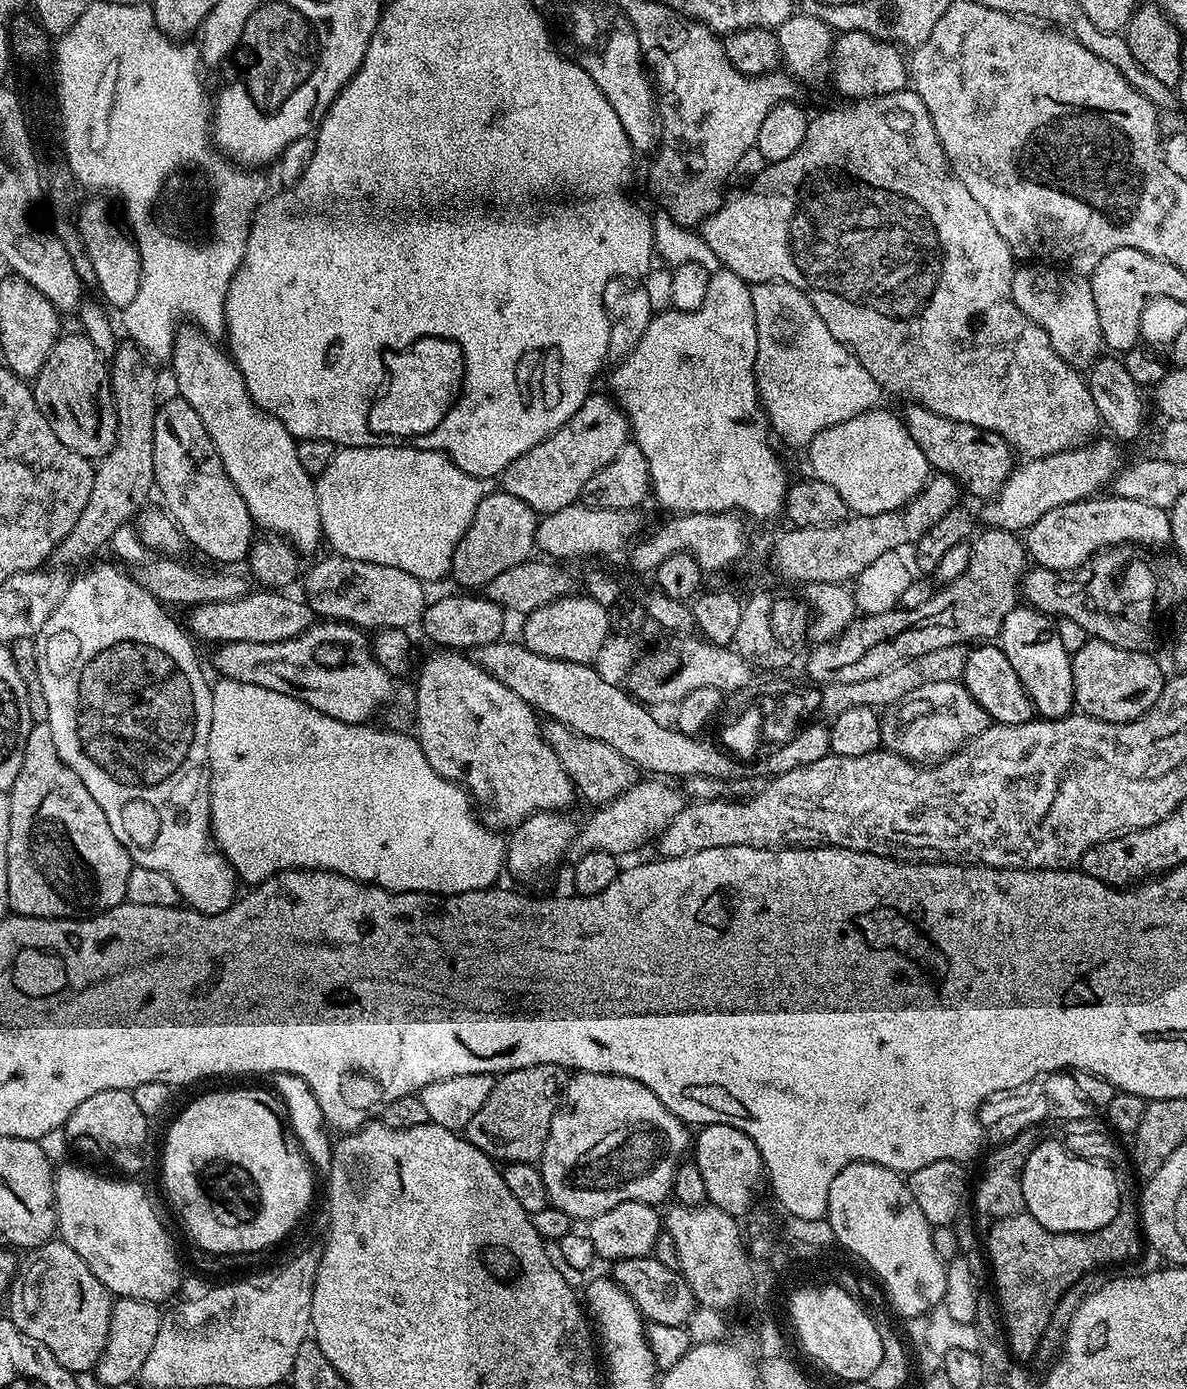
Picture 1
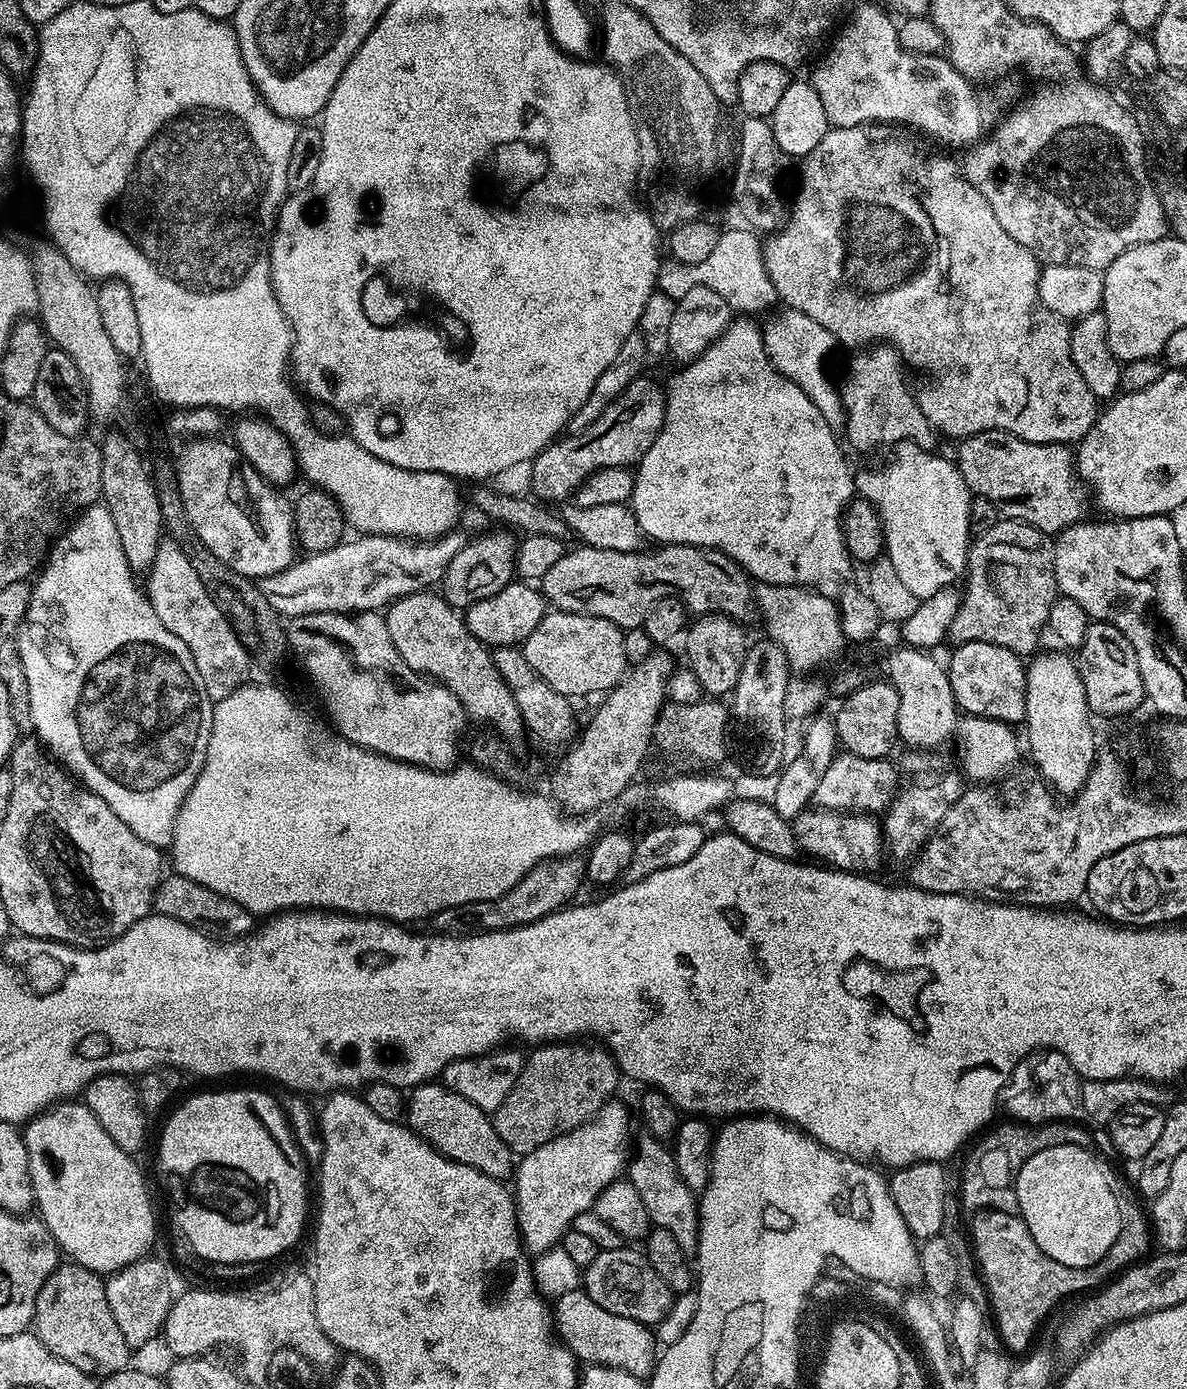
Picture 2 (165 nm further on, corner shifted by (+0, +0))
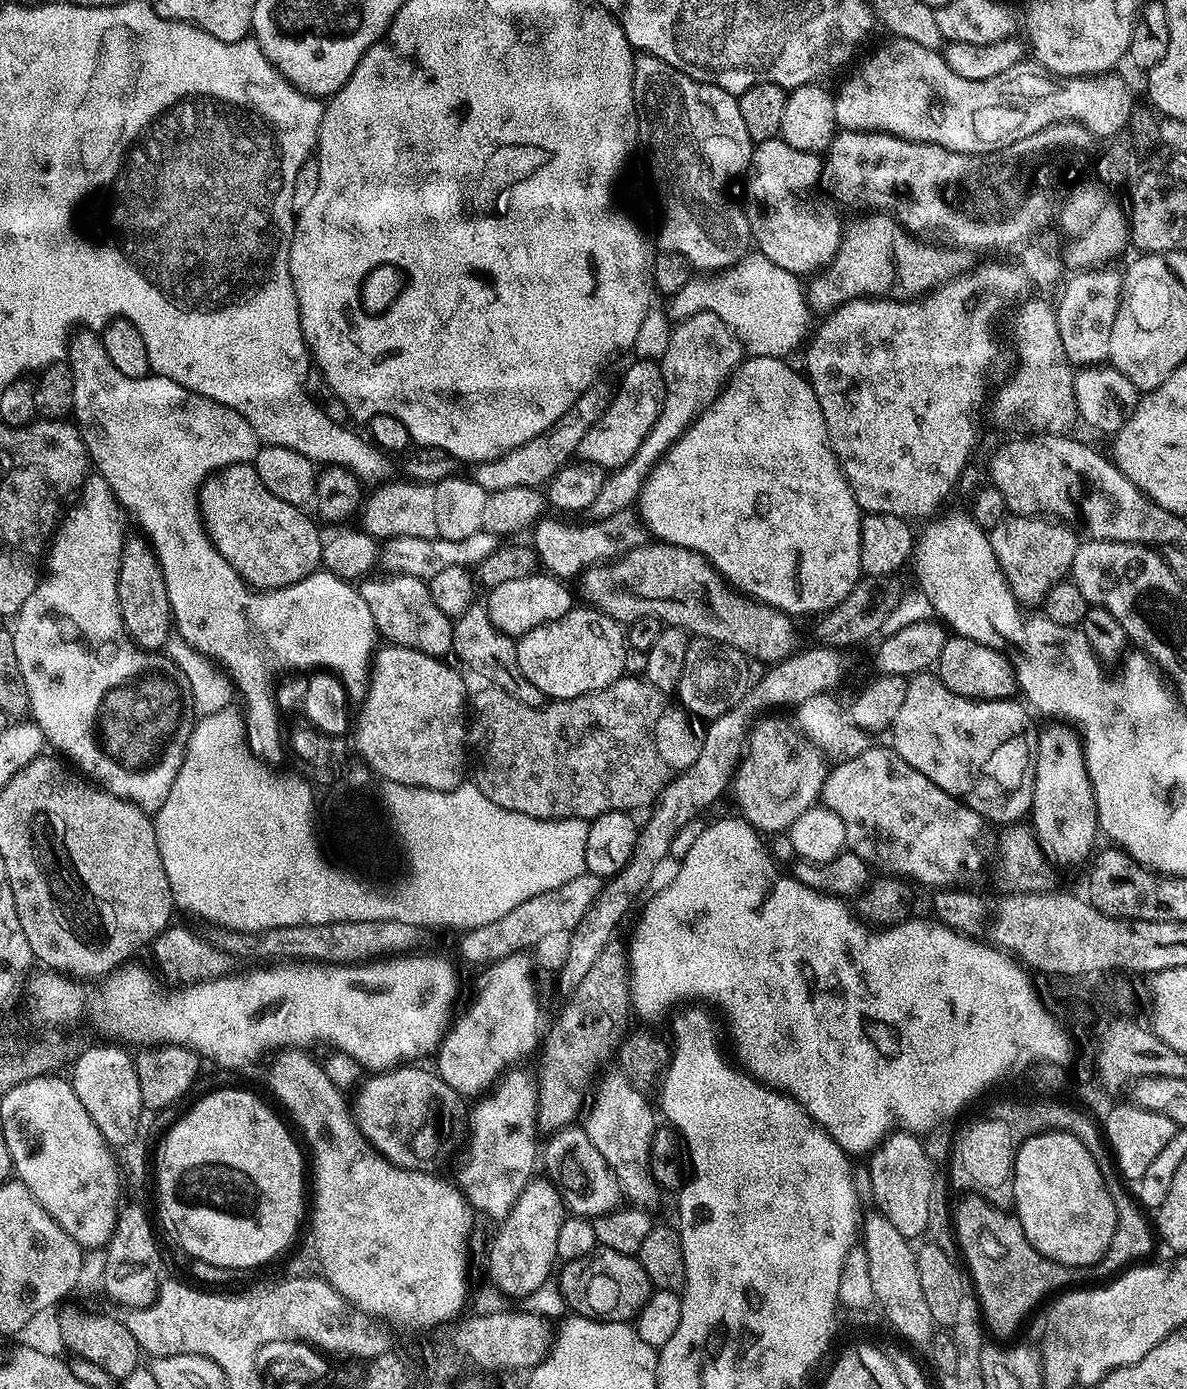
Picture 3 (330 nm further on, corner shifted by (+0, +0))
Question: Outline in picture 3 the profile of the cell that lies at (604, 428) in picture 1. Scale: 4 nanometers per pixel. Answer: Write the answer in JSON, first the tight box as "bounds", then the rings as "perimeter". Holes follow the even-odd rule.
{"bounds":[579,360,664,470],"perimeter":[[[639,360],[630,365],[620,380],[620,389],[615,389],[606,414],[590,426],[586,438],[582,438],[579,459],[589,460],[606,470],[621,468],[634,458],[638,446],[650,434],[650,426],[658,422],[658,414],[664,405],[664,379],[660,373],[659,363],[655,360]]]}

